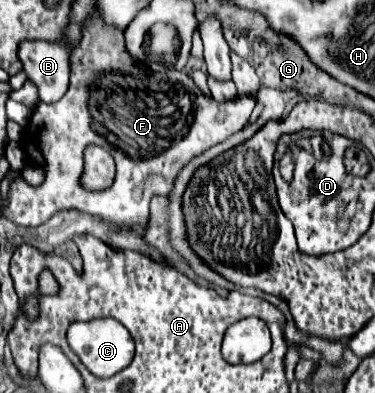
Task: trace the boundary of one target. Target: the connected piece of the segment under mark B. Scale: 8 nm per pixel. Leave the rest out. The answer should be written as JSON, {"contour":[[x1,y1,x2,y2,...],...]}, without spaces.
{"contour":[[23,42,19,58,27,80,37,86,39,100,57,102,69,86,69,48,49,42]]}

